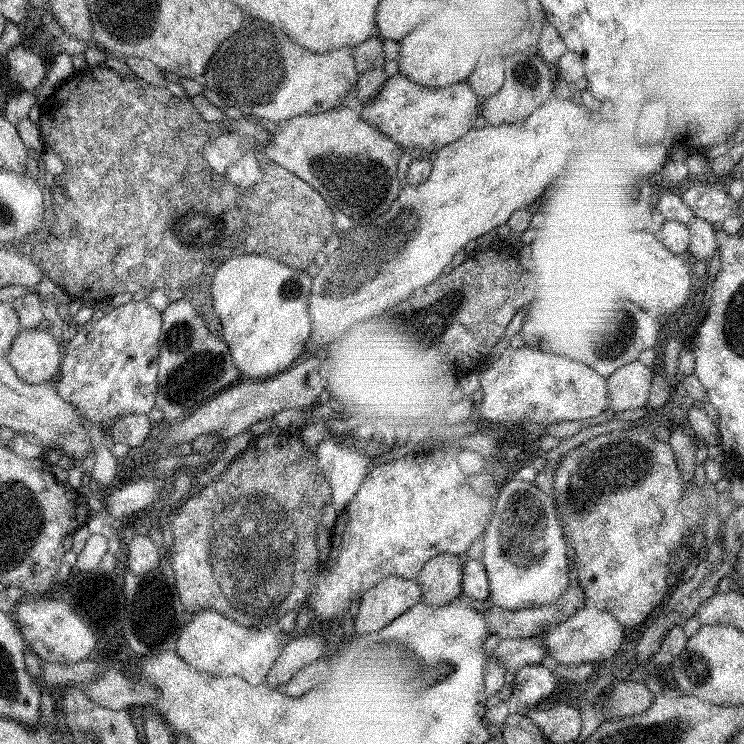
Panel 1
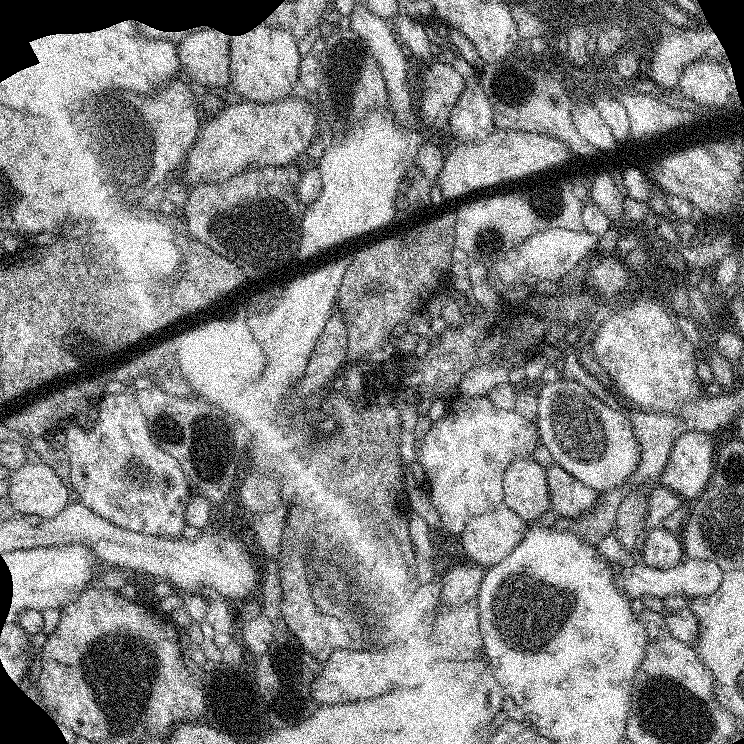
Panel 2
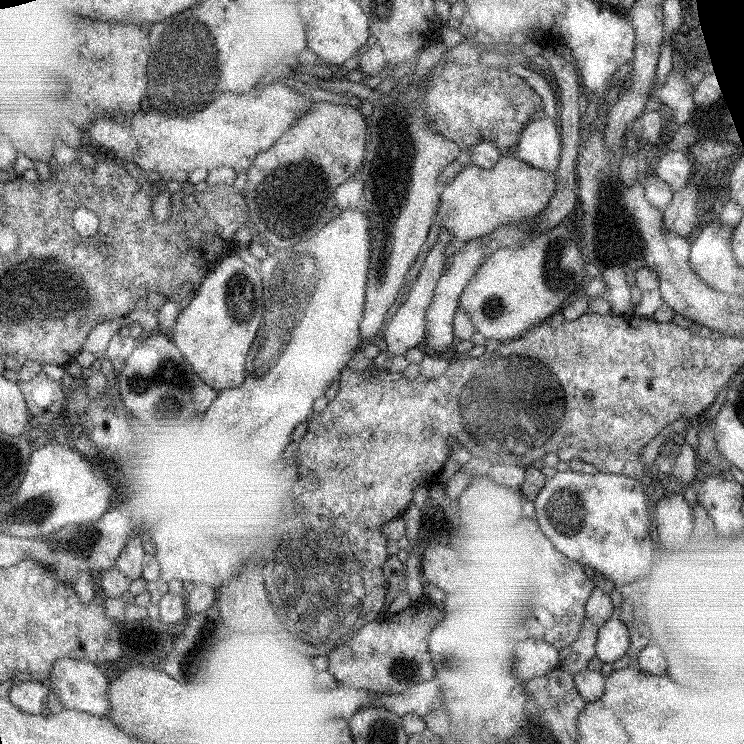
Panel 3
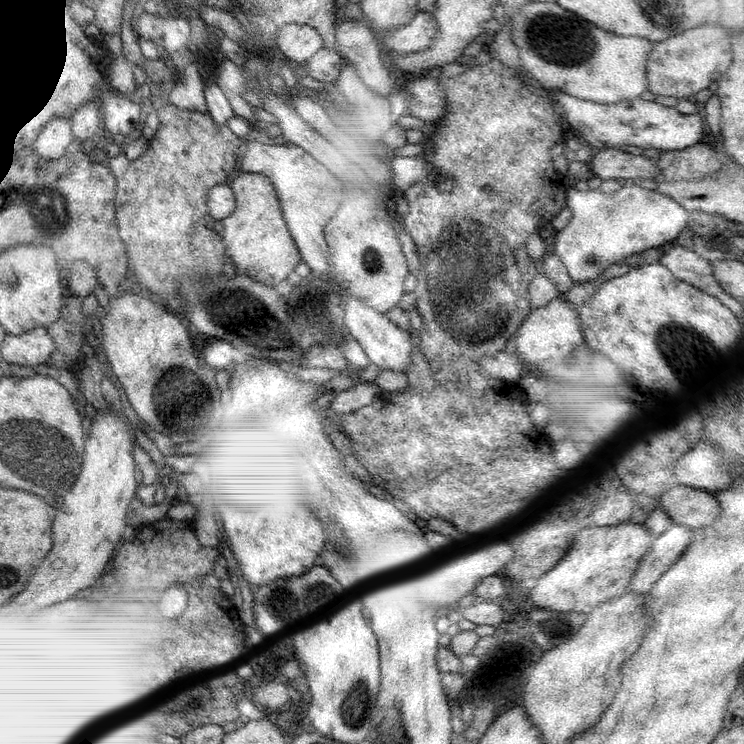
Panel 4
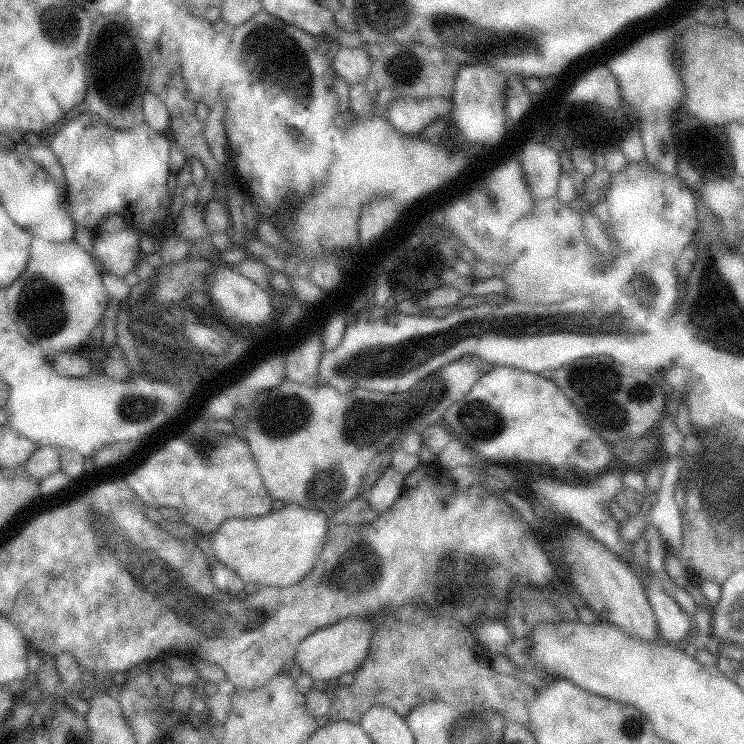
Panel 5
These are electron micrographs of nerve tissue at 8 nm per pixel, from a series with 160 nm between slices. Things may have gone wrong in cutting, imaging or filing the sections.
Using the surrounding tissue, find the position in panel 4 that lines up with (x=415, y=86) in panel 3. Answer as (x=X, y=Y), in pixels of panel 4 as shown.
(x=132, y=228)

